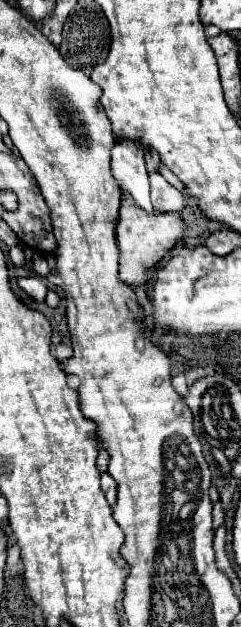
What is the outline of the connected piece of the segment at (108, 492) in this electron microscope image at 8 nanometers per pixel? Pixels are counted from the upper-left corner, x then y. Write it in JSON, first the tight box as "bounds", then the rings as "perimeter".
{"bounds":[101,474,117,506],"perimeter":[[[101,474],[101,488],[103,488],[103,494],[105,494],[107,502],[113,506],[115,496],[117,496],[117,482],[109,474]]]}

